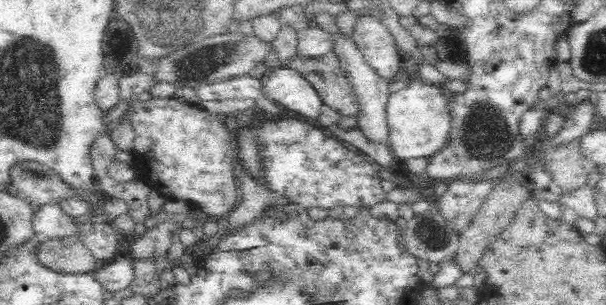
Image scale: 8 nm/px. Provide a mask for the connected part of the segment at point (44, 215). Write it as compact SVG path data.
M45 205L32 219L34 233L45 240L79 238L82 224L67 216L60 205Z

